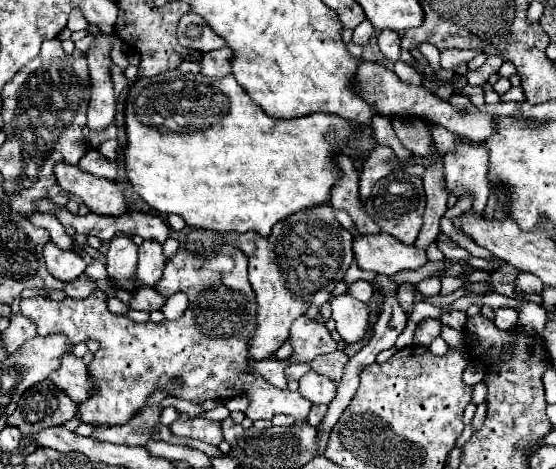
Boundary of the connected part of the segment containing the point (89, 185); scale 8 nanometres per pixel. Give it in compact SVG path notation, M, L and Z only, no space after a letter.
M56 164L54 172L56 172L58 184L68 194L80 196L90 212L102 214L102 216L126 214L124 196L114 182L86 174L78 166L70 166L70 164Z

